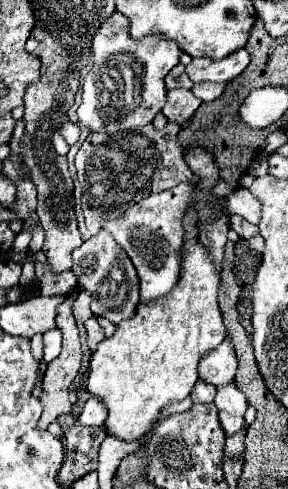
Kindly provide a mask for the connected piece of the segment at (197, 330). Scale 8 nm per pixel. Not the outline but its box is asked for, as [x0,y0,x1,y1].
[87,212,225,442]

